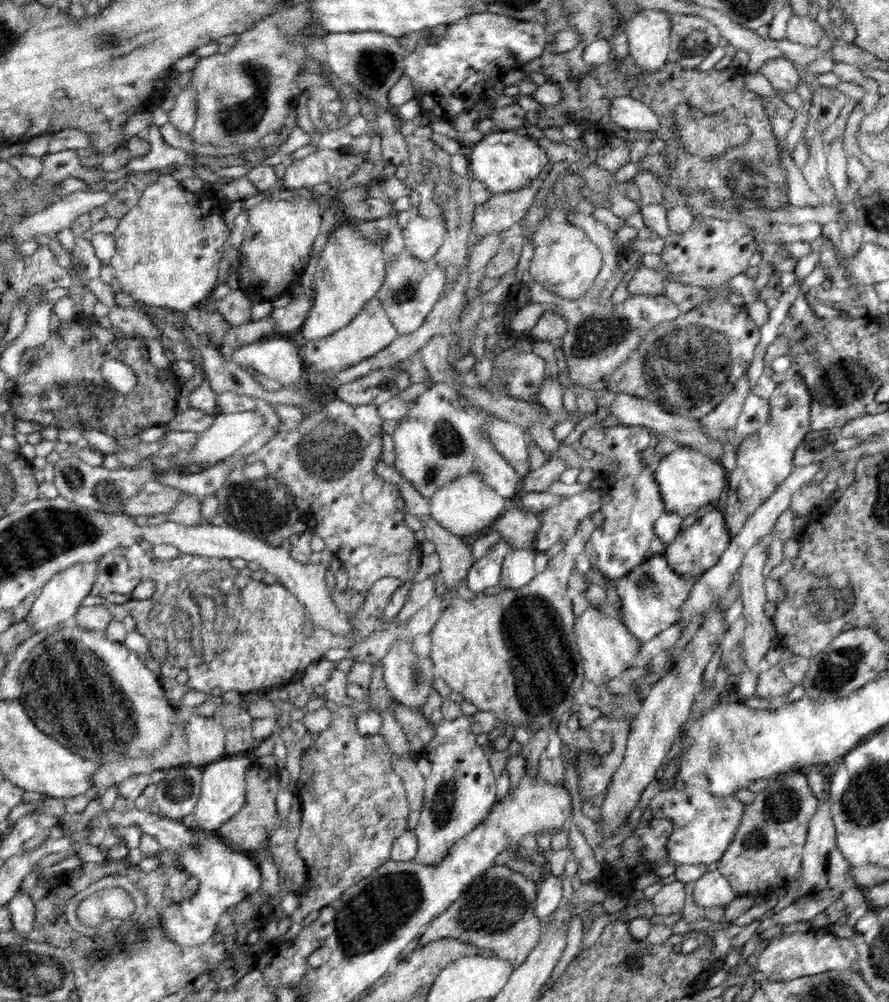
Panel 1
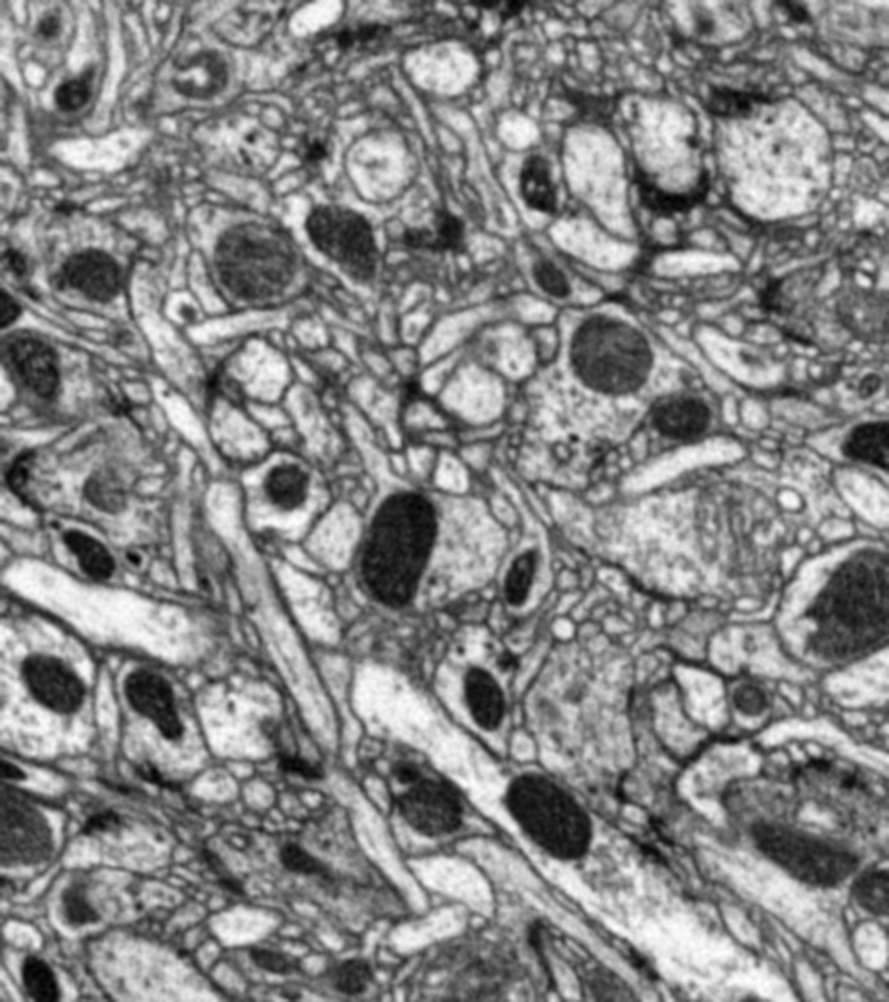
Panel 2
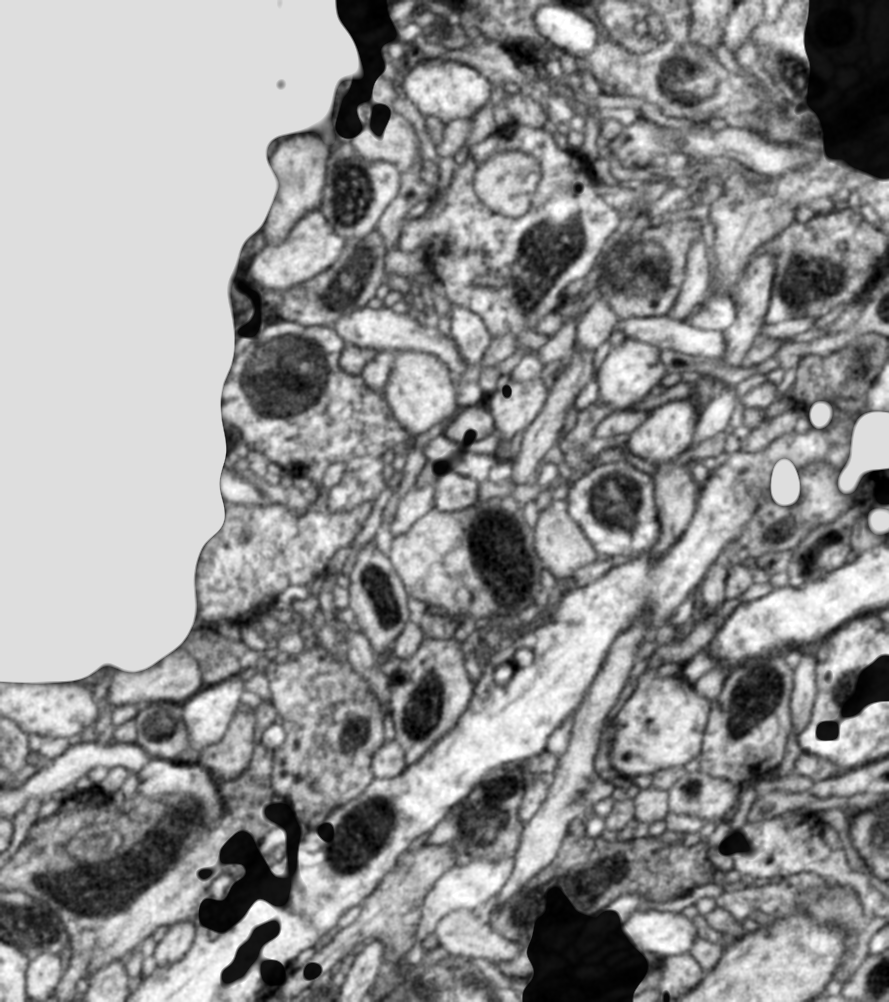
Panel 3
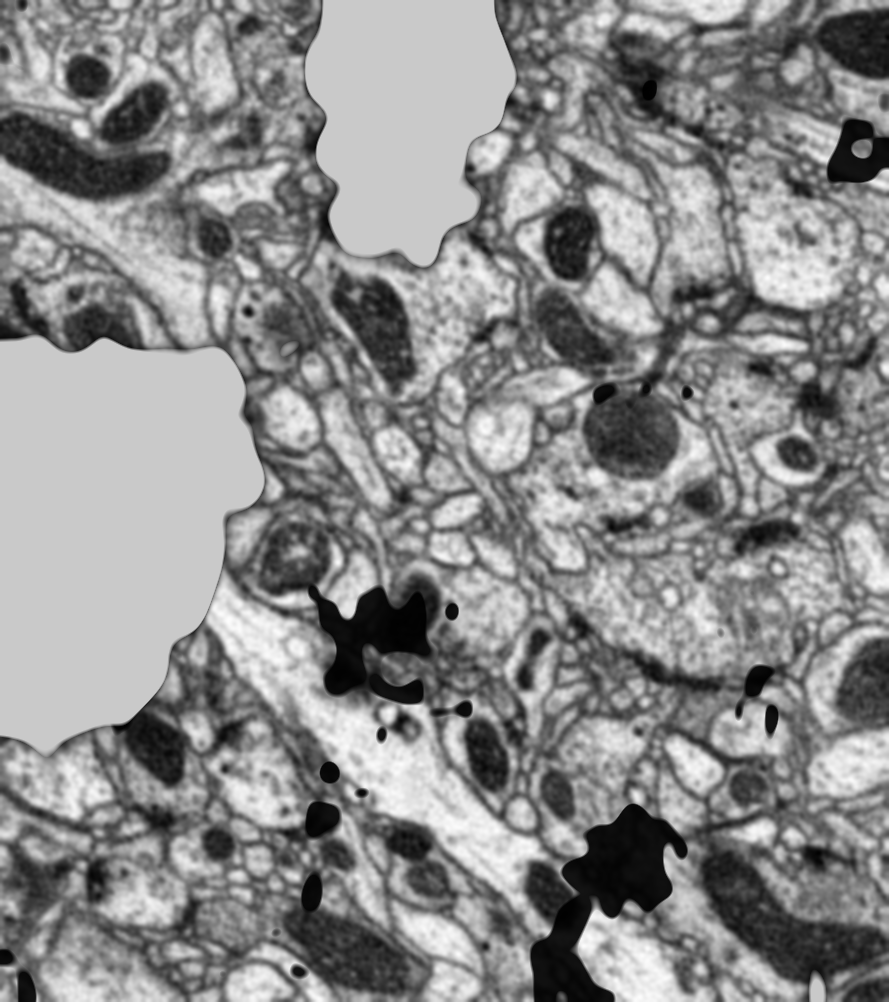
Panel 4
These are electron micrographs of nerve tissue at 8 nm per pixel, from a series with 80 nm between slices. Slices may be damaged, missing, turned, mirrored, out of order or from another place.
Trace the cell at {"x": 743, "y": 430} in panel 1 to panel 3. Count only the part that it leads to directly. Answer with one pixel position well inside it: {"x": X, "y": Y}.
{"x": 717, "y": 315}

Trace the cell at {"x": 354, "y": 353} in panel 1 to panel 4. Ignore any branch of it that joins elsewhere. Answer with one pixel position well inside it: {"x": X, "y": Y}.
{"x": 608, "y": 297}

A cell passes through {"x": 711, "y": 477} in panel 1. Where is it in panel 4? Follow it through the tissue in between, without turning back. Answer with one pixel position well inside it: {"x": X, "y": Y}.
{"x": 286, "y": 416}

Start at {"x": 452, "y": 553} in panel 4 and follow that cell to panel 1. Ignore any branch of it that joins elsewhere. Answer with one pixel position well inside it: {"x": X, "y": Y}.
{"x": 487, "y": 572}

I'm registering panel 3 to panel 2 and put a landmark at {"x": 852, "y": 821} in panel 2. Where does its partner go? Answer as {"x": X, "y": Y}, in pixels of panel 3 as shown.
{"x": 58, "y": 850}

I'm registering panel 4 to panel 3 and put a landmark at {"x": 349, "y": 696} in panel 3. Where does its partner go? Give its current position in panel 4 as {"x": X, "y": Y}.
{"x": 563, "y": 754}

